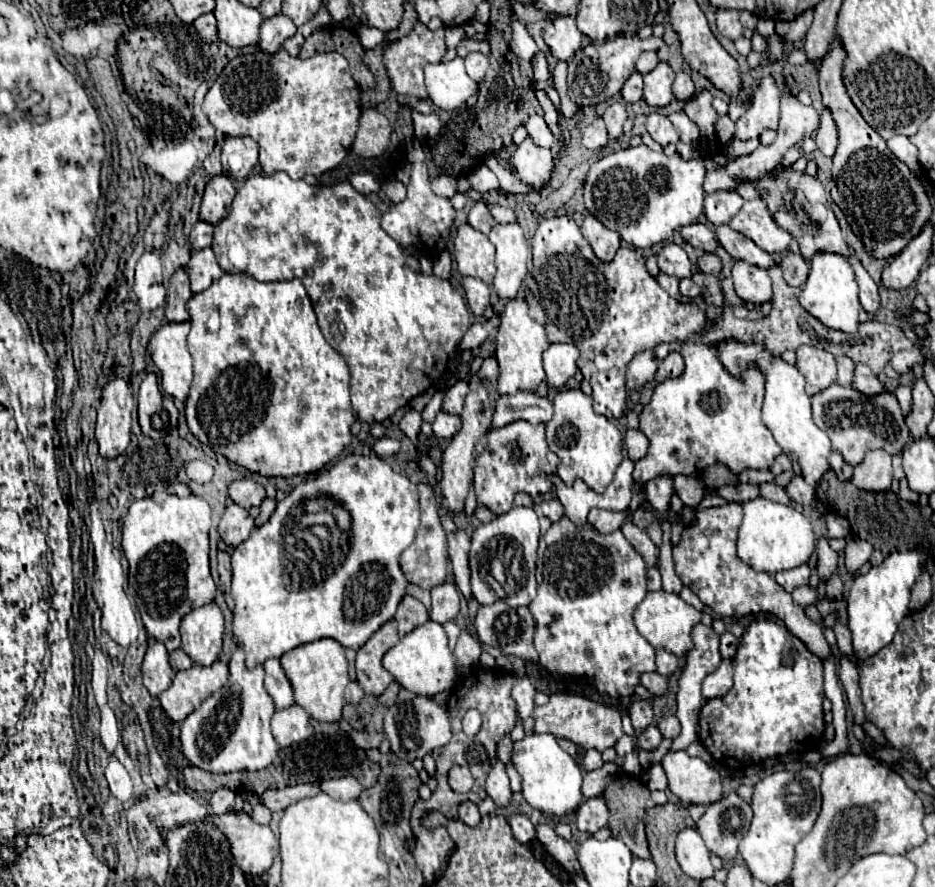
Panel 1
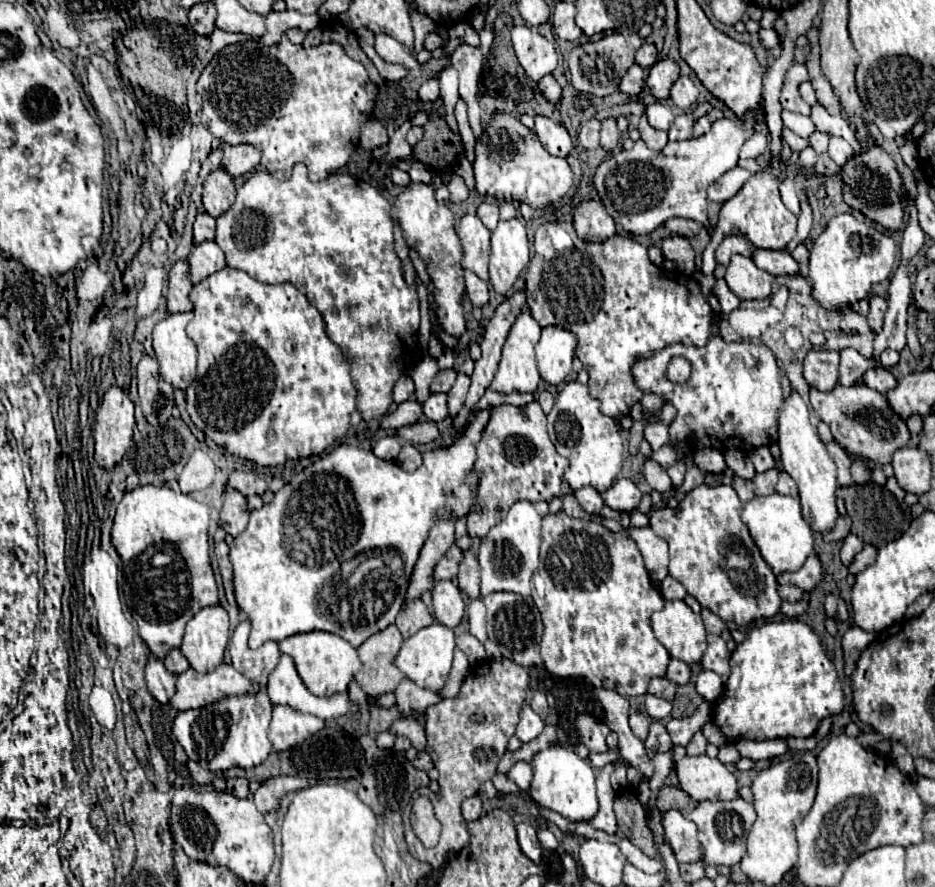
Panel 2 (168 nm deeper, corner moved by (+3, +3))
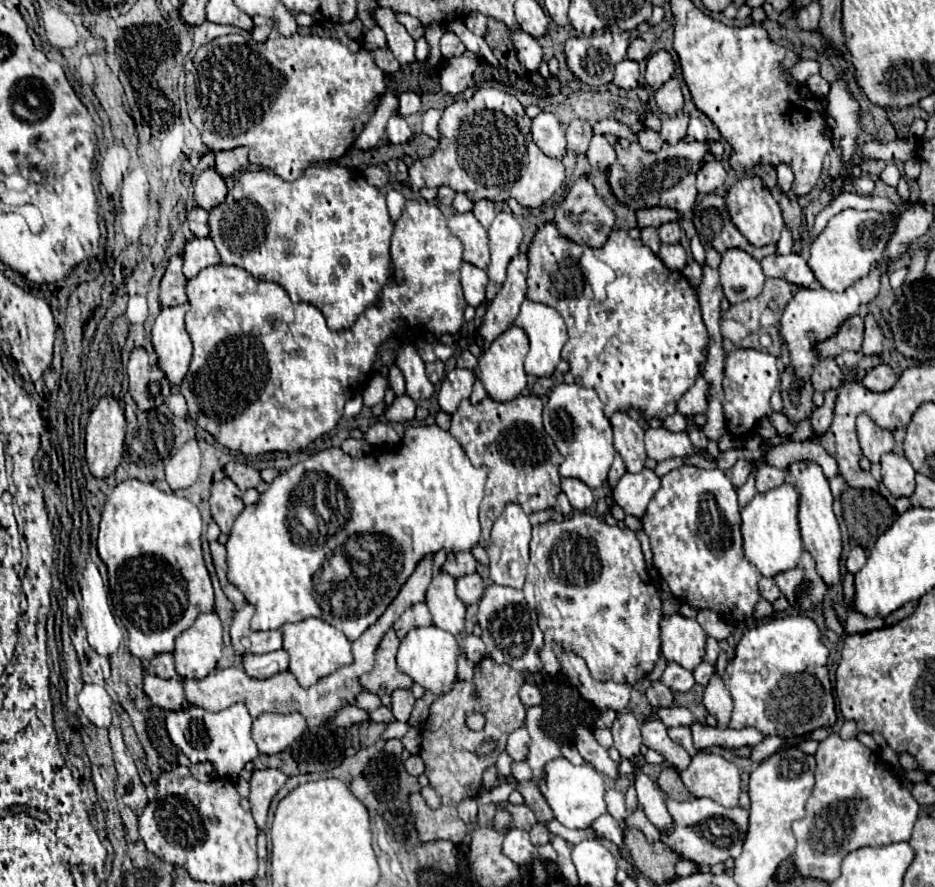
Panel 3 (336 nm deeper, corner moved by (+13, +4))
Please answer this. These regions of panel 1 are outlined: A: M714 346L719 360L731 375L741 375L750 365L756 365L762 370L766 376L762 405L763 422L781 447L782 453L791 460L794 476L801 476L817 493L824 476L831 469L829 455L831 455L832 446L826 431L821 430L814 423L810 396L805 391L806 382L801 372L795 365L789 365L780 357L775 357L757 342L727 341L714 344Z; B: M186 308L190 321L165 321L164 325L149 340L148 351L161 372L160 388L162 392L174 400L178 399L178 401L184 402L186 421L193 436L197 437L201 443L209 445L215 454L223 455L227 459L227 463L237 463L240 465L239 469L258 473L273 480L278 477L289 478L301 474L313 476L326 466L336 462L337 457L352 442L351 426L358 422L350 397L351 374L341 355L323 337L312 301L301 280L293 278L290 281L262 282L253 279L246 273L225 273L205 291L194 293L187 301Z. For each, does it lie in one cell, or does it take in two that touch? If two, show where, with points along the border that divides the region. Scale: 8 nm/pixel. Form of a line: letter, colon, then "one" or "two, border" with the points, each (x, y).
A: one
B: two, border (190, 321), (185, 343), (188, 353), (192, 358), (193, 377), (189, 392), (184, 401)

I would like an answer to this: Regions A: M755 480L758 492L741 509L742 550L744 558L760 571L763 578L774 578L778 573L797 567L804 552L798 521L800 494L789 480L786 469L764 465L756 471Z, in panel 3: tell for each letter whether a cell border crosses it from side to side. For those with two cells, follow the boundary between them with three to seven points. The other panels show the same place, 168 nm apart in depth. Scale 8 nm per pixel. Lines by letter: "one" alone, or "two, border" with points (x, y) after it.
A: two, border (788, 480), (781, 482), (773, 488), (758, 492)

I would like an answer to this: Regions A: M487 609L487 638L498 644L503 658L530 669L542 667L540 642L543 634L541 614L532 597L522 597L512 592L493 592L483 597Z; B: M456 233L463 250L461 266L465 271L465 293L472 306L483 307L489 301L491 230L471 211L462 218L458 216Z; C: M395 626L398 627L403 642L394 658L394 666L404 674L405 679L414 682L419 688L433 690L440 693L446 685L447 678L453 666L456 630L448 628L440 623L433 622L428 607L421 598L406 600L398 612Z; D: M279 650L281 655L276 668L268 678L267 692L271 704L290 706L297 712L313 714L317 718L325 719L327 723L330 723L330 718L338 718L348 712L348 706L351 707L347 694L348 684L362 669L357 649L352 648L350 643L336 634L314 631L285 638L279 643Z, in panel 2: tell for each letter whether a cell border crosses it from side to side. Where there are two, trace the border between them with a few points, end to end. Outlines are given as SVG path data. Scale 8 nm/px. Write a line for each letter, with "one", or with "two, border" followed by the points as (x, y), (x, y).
A: one
B: two, border (465, 271), (467, 269), (473, 271), (488, 283)
C: two, border (433, 623), (425, 625), (403, 640)
D: two, border (281, 654), (289, 657), (301, 681), (319, 697), (328, 698), (338, 692), (346, 692)

